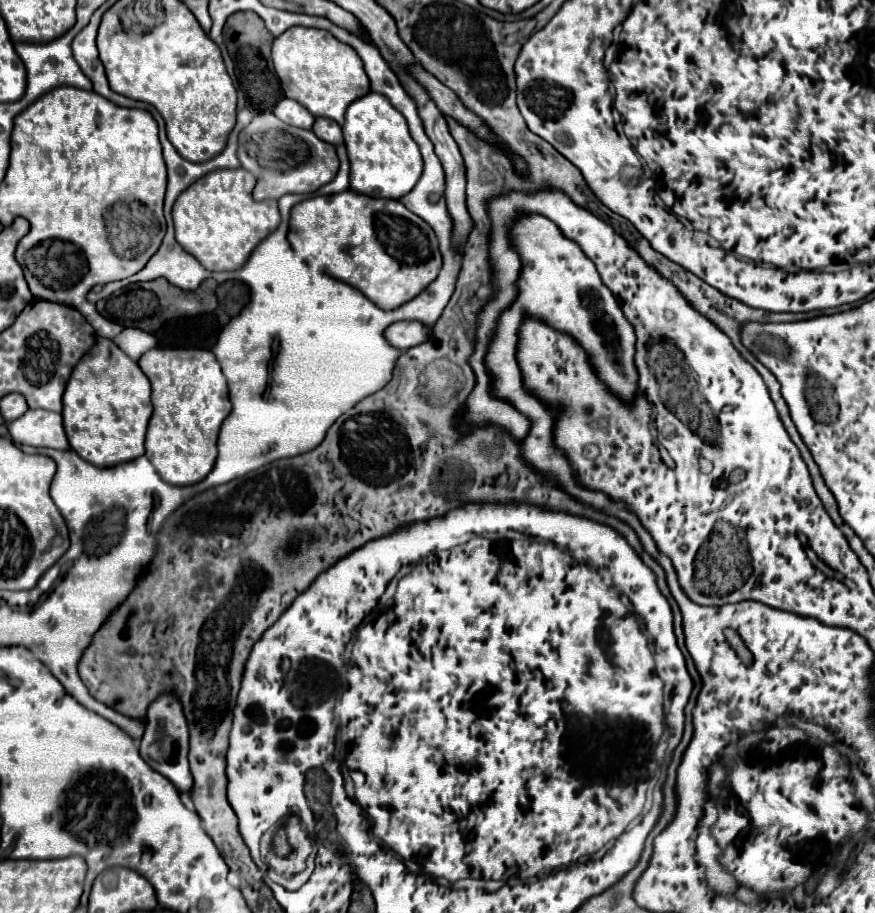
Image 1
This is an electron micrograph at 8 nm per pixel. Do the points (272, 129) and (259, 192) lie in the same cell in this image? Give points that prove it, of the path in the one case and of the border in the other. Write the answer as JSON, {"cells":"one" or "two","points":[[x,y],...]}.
{"cells":"one","points":[[267,162]]}

